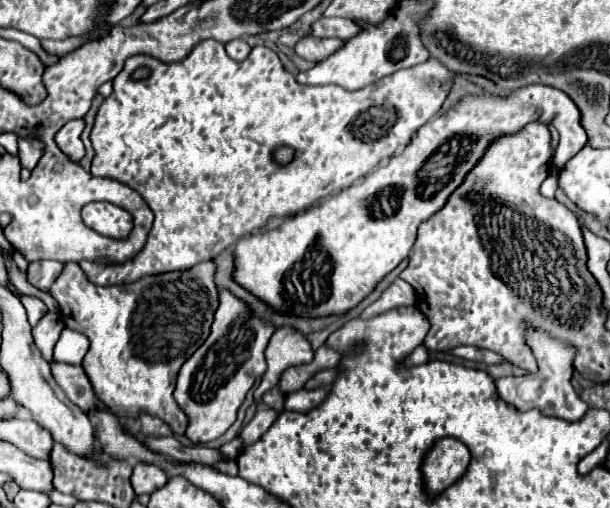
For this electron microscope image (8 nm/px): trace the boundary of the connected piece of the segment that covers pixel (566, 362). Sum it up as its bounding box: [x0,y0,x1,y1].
[496,325,588,421]

